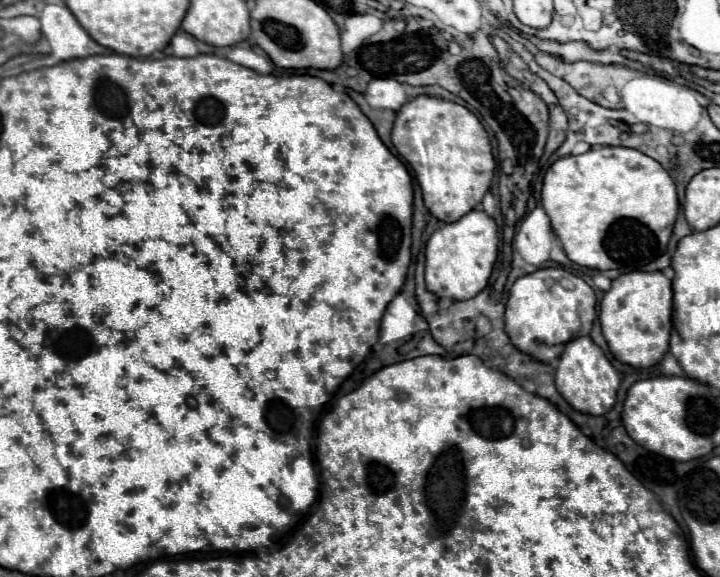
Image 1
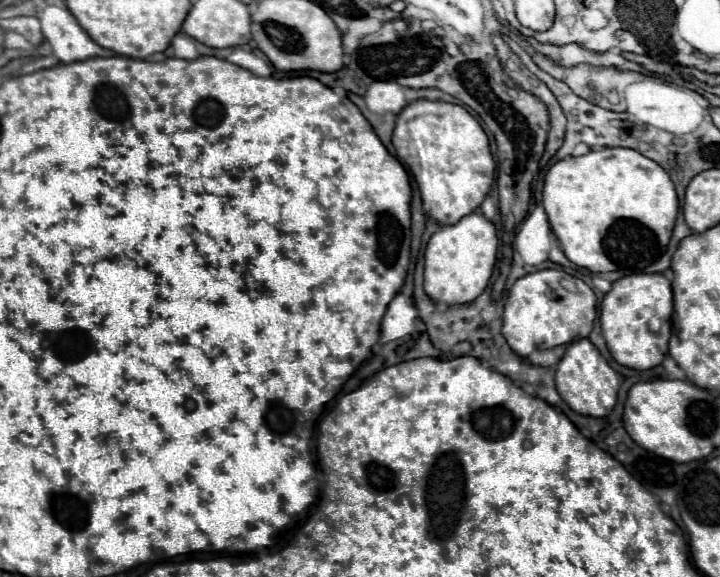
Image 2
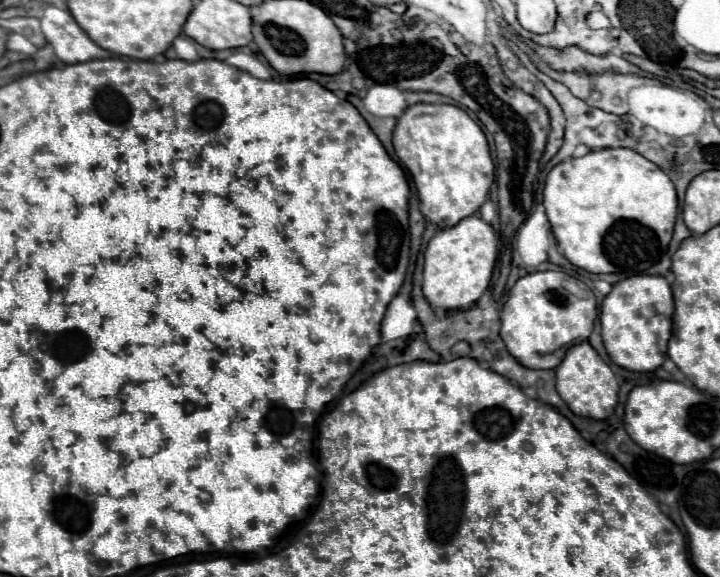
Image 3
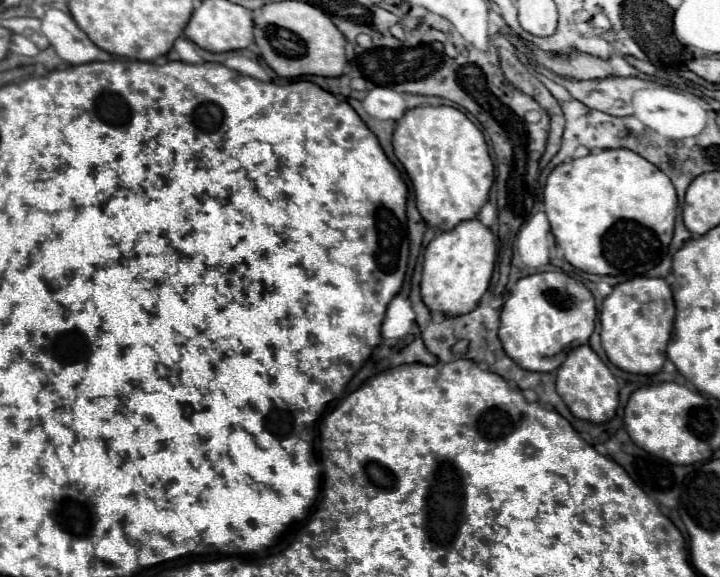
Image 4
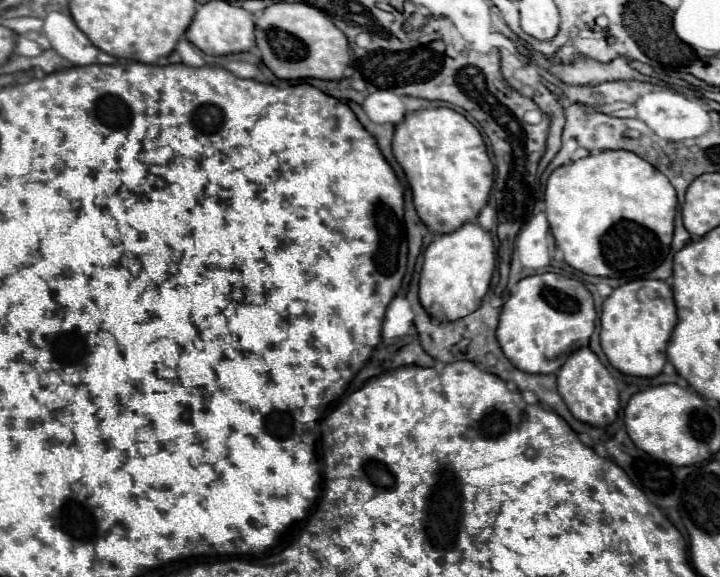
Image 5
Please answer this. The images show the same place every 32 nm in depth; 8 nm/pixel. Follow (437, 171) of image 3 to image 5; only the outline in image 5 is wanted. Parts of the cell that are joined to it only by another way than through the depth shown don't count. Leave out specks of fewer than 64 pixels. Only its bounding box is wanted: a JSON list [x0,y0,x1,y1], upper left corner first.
[392,108,494,232]

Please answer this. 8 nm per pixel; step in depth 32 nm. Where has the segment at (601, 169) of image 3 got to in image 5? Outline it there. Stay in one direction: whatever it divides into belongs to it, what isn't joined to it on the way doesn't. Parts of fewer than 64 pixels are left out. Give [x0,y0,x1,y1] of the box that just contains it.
[544,150,678,280]

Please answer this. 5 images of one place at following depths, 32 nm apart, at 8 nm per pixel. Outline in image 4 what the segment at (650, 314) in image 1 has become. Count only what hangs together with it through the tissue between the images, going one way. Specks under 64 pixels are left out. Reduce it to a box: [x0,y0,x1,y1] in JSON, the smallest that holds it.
[600,276,676,374]

